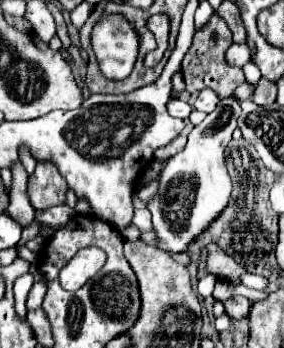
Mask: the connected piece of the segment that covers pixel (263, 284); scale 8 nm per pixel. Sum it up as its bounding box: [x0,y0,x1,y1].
[241,272,268,291]

